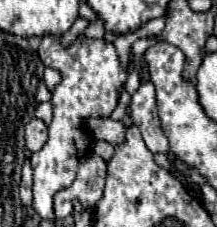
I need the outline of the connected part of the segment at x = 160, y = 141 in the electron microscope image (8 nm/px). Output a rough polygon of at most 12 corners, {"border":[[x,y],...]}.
{"border":[[151,82],[131,96],[131,120],[147,148],[169,154]]}

